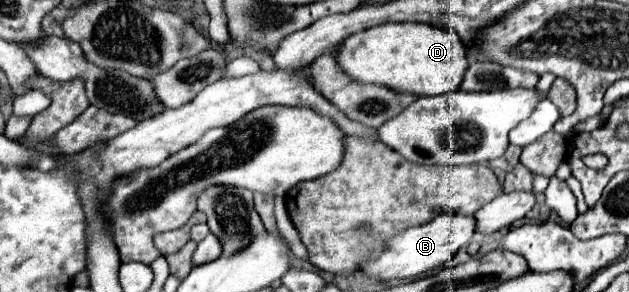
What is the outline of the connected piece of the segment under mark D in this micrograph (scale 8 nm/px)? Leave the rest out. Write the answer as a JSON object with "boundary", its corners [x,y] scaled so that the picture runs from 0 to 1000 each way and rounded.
{"boundary":[[[617,75],[601,96],[566,110],[547,137],[534,205],[541,233],[566,281],[607,288],[633,315],[655,315],[668,329],[728,308],[744,233],[741,164],[731,151],[725,103],[655,75]]]}

